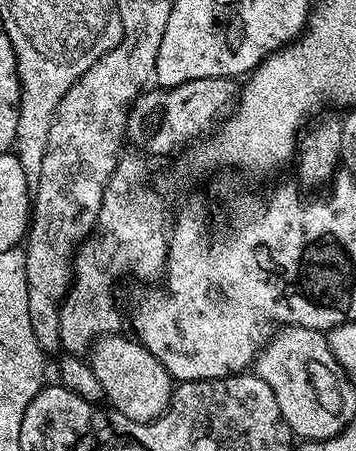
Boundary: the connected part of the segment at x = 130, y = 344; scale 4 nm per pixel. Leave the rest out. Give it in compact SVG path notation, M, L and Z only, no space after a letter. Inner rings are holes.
M125 334L100 337L93 341L87 353L87 363L95 378L99 378L99 386L103 386L108 407L131 418L131 422L149 424L169 408L175 381L155 354L136 339L128 340Z

